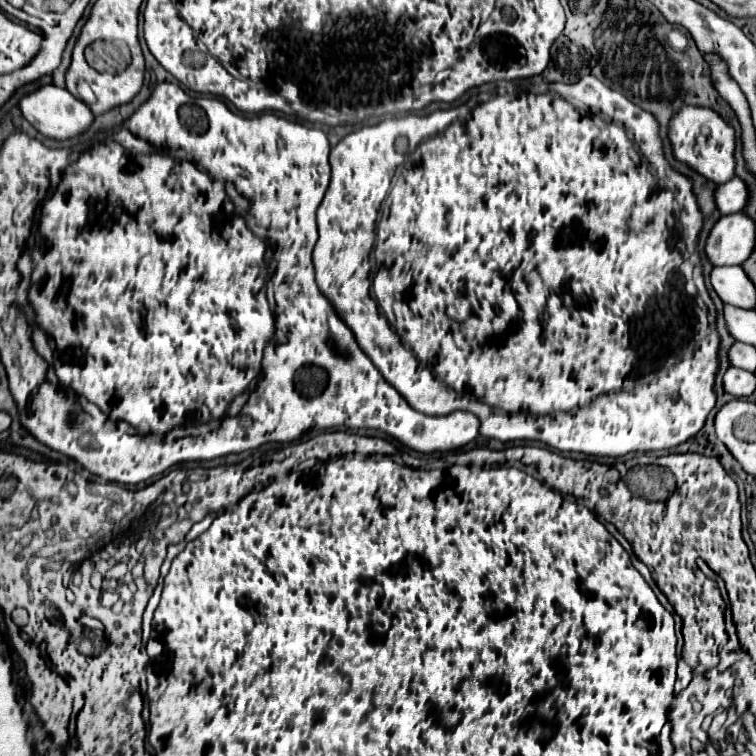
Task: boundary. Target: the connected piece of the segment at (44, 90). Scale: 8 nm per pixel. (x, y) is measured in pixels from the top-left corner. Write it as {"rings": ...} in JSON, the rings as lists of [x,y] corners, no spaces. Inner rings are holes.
{"rings":[[[45,84],[39,86],[35,92],[23,96],[19,100],[19,108],[23,118],[45,138],[55,138],[55,140],[67,140],[71,136],[81,134],[91,122],[93,122],[93,114],[91,110],[77,100],[73,94],[69,94],[65,88],[57,88],[53,84]]]}

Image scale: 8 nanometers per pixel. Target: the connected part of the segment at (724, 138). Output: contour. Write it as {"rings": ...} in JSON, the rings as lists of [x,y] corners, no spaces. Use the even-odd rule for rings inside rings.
{"rings":[[[683,106],[679,112],[673,114],[669,120],[669,142],[671,152],[677,162],[687,164],[691,170],[701,174],[703,178],[725,184],[735,176],[735,132],[733,128],[719,118],[719,114],[711,108],[699,108],[699,106]]]}

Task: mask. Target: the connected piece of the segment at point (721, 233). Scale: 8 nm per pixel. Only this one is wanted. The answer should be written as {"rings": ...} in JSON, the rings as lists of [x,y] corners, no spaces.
{"rings":[[[745,214],[721,216],[705,242],[707,260],[713,266],[743,264],[755,246],[755,222]]]}

